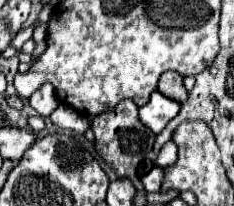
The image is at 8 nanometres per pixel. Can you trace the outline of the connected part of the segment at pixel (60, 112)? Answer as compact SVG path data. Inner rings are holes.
M62 103L52 113L52 123L58 125L58 127L62 127L62 129L72 129L76 133L86 133L86 129L90 127L88 119L82 113L78 113L72 107L62 105Z

